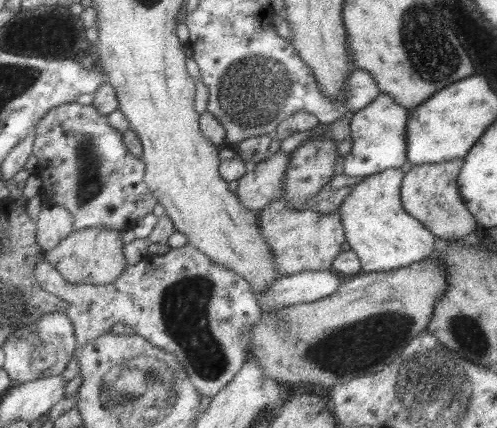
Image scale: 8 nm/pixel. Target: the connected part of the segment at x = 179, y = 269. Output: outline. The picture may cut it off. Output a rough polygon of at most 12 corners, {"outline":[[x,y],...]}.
{"outline":[[188,242],[106,285],[33,276],[78,346],[128,325],[216,395],[262,317],[247,279]]}

